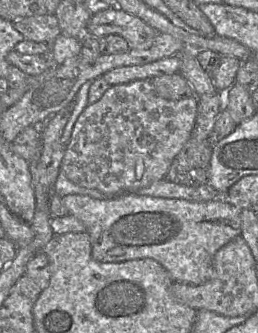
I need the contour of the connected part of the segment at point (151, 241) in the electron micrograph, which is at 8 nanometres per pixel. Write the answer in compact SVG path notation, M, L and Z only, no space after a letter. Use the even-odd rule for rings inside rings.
M127 194L116 199L96 199L87 195L63 196L62 203L69 215L79 219L90 236L92 257L103 263L120 263L151 258L160 263L174 282L202 285L212 278L215 253L241 235L241 209L217 197L205 202Z

